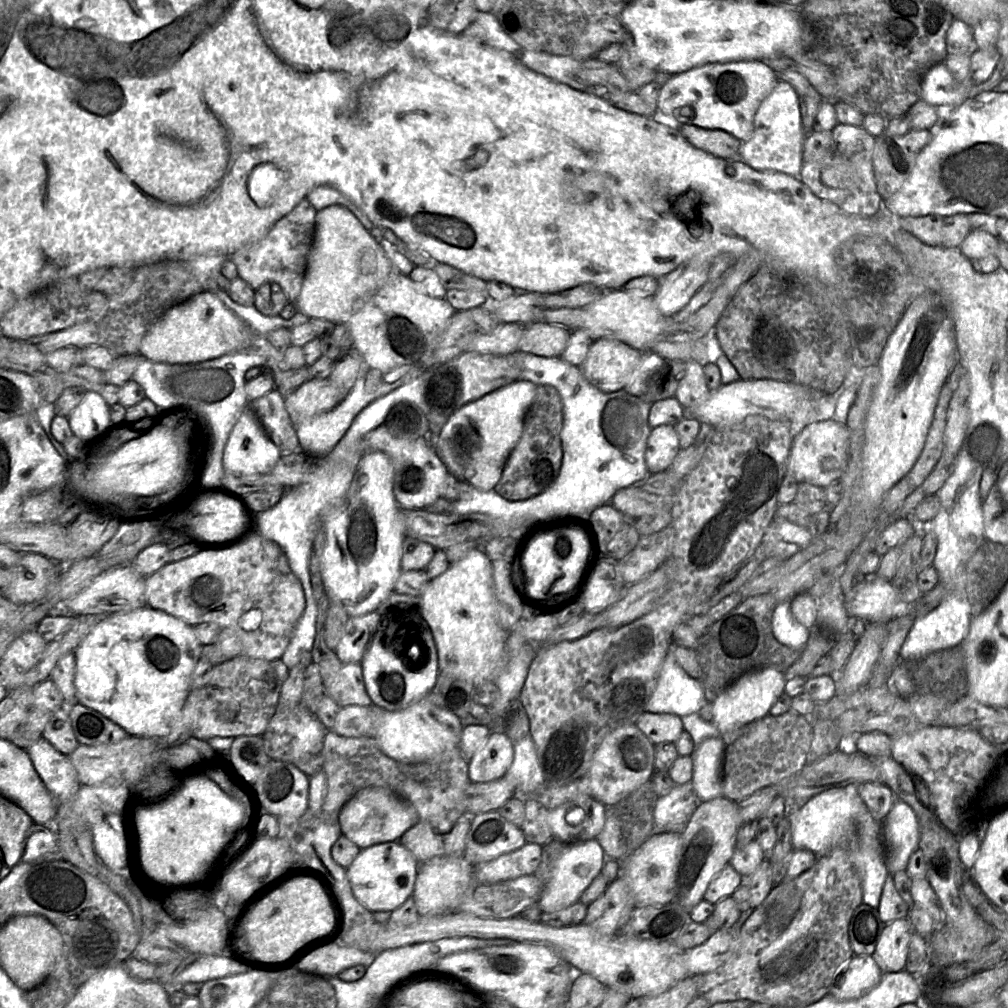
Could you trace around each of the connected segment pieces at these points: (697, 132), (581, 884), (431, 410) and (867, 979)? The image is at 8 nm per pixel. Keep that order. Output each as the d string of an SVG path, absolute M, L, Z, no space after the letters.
M681 124L679 132L693 147L703 152L725 159L740 158L742 142L724 130Z
M596 839L565 844L538 902L542 913L555 912L578 901L584 890L600 873L604 859L605 853Z
M466 351L447 362L434 365L426 370L429 371L429 380L425 387L425 417L429 423L429 433L434 437L438 436L449 417L461 407L517 381L520 377L520 369L510 364L507 355L480 354L474 351Z
M854 955L842 968L830 990L838 1000L862 997L878 985L882 970L870 955Z

